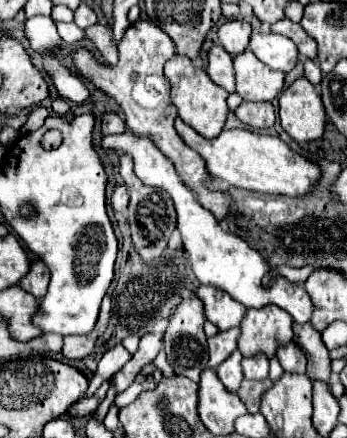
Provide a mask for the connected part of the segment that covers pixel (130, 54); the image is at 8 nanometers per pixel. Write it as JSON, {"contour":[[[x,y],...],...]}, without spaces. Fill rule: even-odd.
{"contour":[[[138,19],[136,23],[132,23],[126,29],[124,39],[118,43],[118,65],[114,65],[114,67],[100,65],[94,59],[94,55],[86,49],[78,49],[72,57],[74,57],[76,71],[84,79],[90,79],[98,89],[102,89],[106,95],[110,95],[112,99],[118,101],[118,105],[124,111],[128,131],[142,135],[142,137],[150,137],[150,141],[154,141],[154,145],[172,161],[172,165],[176,167],[176,173],[180,175],[184,185],[194,191],[198,203],[204,209],[212,211],[218,221],[224,221],[234,199],[226,191],[206,187],[206,183],[212,179],[210,173],[206,171],[206,163],[202,161],[202,157],[196,151],[192,151],[178,137],[178,133],[174,129],[174,119],[178,117],[178,113],[170,101],[170,83],[164,77],[164,63],[174,53],[176,53],[174,41],[162,29],[158,29],[158,25],[154,25],[152,21]]]}

